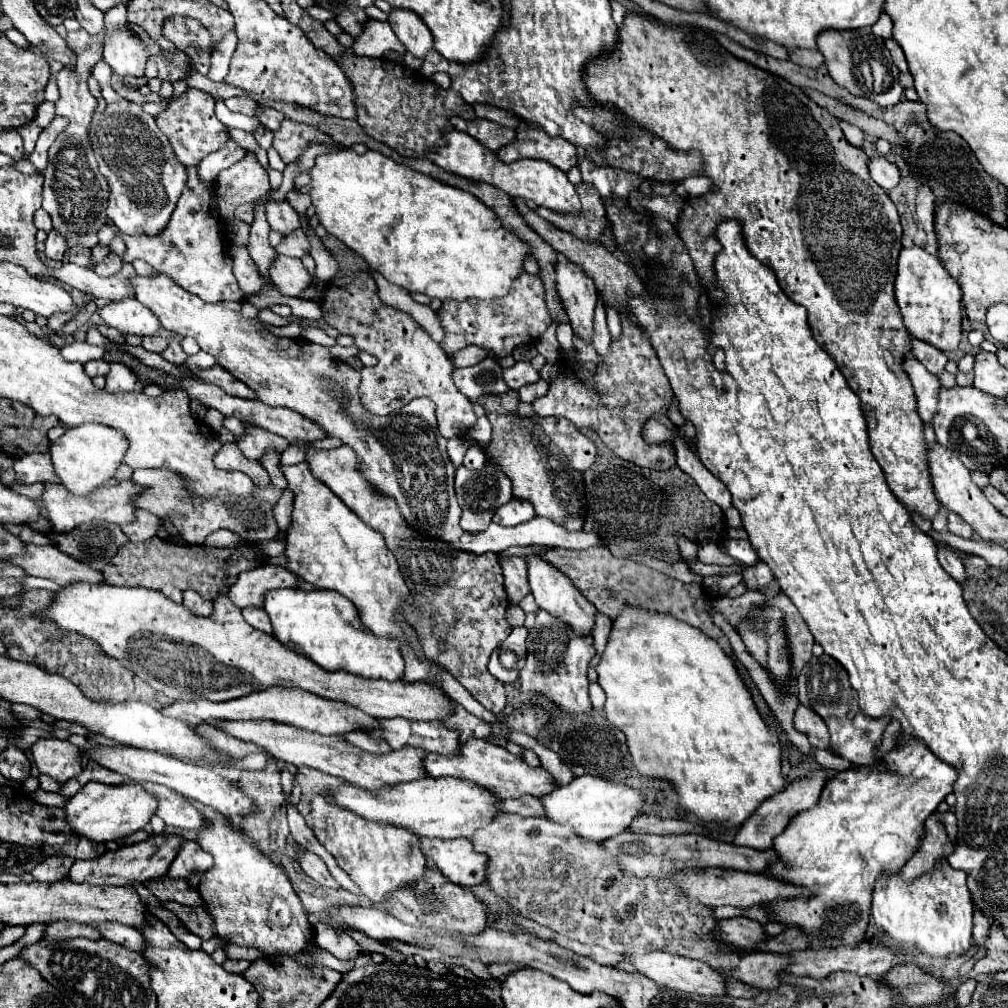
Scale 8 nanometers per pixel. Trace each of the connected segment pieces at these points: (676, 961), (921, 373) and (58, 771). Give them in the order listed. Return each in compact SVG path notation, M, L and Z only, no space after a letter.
M659 950L645 952L645 954L629 954L629 958L641 974L645 974L647 978L655 980L661 986L677 988L681 992L699 994L699 996L723 996L725 994L725 984L727 984L725 978L719 972L715 972L713 968L705 966L703 962L687 960L687 958L681 958L681 956L671 956L671 954L665 954L665 952L659 952Z
M911 352L905 354L903 370L909 374L909 380L915 390L917 398L917 414L921 420L931 422L935 410L937 410L937 388L941 388L939 378L931 374Z
M39 738L31 746L31 752L39 772L53 776L61 784L81 772L81 750L69 740Z

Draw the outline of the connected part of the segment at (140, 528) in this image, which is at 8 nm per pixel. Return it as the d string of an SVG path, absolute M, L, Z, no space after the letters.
M137 510L137 520L121 526L121 530L125 530L125 536L131 542L145 542L145 540L157 536L159 518L147 510Z

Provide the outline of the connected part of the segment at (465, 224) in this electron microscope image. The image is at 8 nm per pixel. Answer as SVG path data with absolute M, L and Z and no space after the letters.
M351 148L327 152L315 158L311 174L311 200L319 222L329 234L335 234L347 248L365 258L365 262L383 274L391 284L407 292L421 292L437 300L491 300L503 298L511 282L523 272L523 262L531 254L527 244L507 232L497 214L473 194L447 186L409 166L401 166L381 152L355 154Z

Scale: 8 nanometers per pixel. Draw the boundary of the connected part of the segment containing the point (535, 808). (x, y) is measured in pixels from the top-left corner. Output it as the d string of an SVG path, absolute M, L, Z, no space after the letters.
M517 798L517 800L501 800L497 804L501 812L517 812L521 816L543 816L543 804L539 798Z

